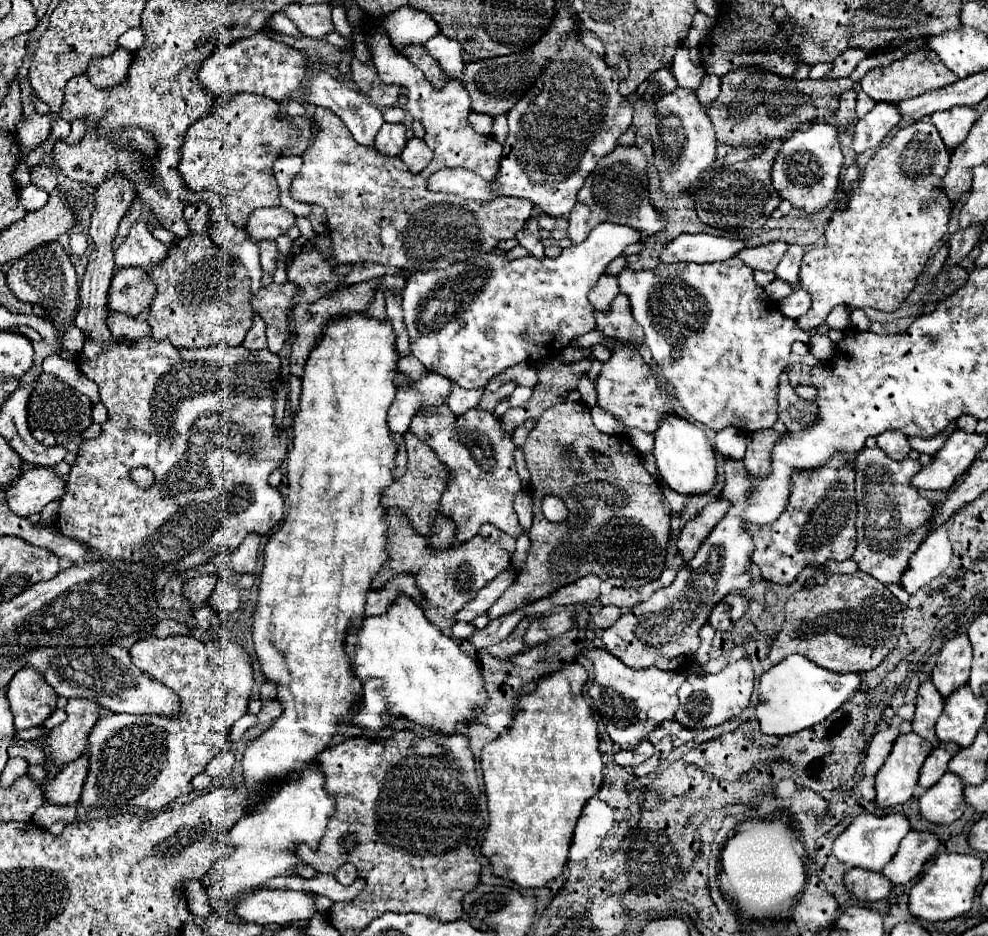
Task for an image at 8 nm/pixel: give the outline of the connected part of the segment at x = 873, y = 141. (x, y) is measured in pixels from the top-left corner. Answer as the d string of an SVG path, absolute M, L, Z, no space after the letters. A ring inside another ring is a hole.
M875 103L875 107L857 121L853 149L855 153L863 153L867 149L875 149L883 137L899 123L901 111L893 103Z

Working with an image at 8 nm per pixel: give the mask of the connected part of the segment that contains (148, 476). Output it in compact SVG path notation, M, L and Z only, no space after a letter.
M145 467L133 469L131 471L131 478L139 485L139 487L143 487L143 489L151 487L151 483L153 483L153 473Z

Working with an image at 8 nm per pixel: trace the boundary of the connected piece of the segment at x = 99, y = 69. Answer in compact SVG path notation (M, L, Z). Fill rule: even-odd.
M117 49L107 57L91 59L85 75L97 89L111 89L127 79L131 61L133 61L133 53Z

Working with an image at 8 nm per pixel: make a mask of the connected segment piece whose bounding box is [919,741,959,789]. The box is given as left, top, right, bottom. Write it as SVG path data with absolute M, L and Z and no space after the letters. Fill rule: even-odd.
M941 743L937 749L931 751L931 755L925 759L923 767L921 767L921 775L919 775L919 785L923 789L929 789L931 785L935 785L943 773L947 771L947 763L949 759L959 751L959 747L955 743Z

